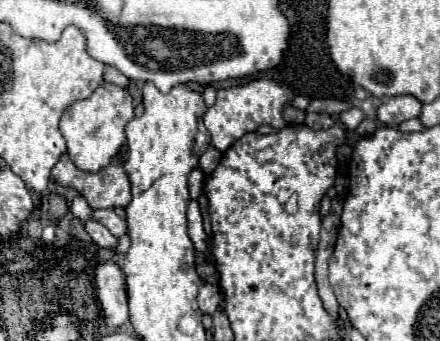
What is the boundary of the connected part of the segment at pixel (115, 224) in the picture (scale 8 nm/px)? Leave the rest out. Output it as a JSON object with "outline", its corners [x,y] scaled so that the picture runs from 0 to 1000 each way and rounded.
{"outline":[[[243,610],[211,616],[207,639],[211,639],[211,645],[220,645],[220,651],[230,651],[234,663],[243,663],[243,669],[266,692],[266,698],[270,698],[270,692],[280,692],[280,686],[289,680],[289,651],[284,651],[284,645],[275,645],[257,616],[243,616]]]}

